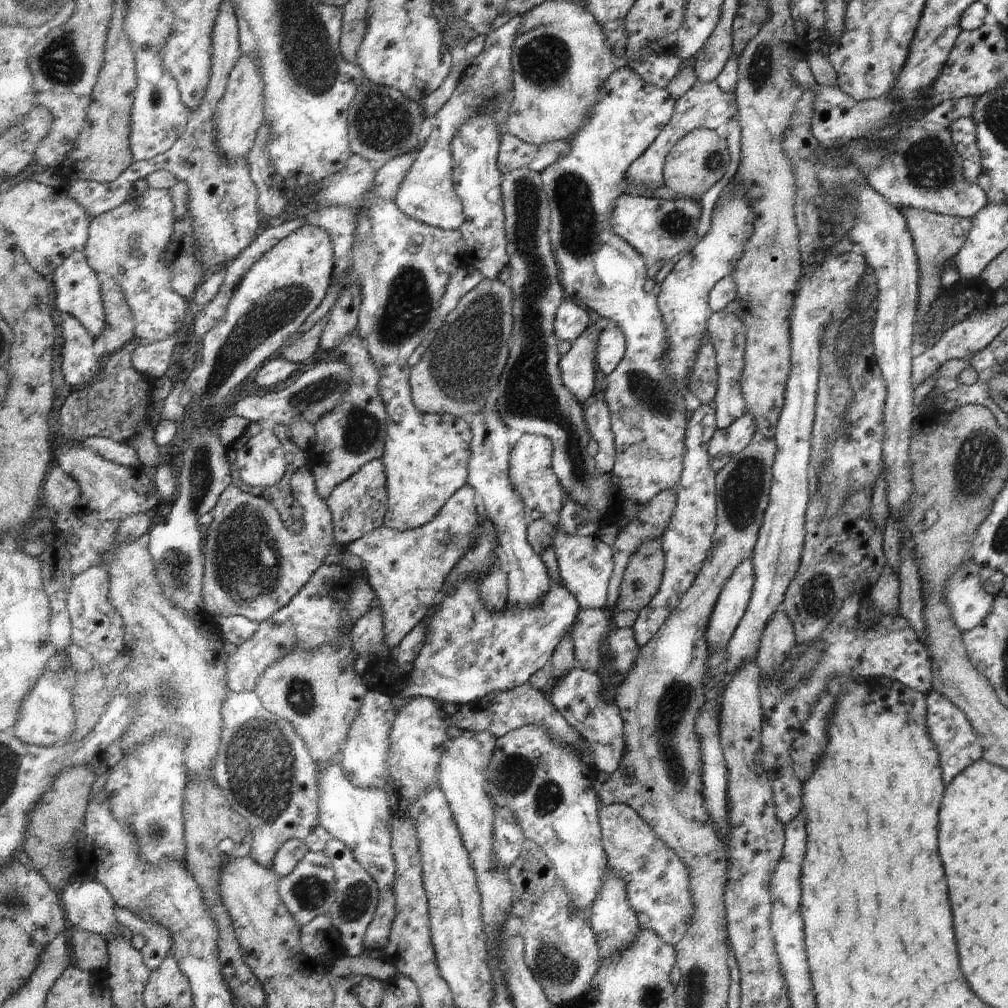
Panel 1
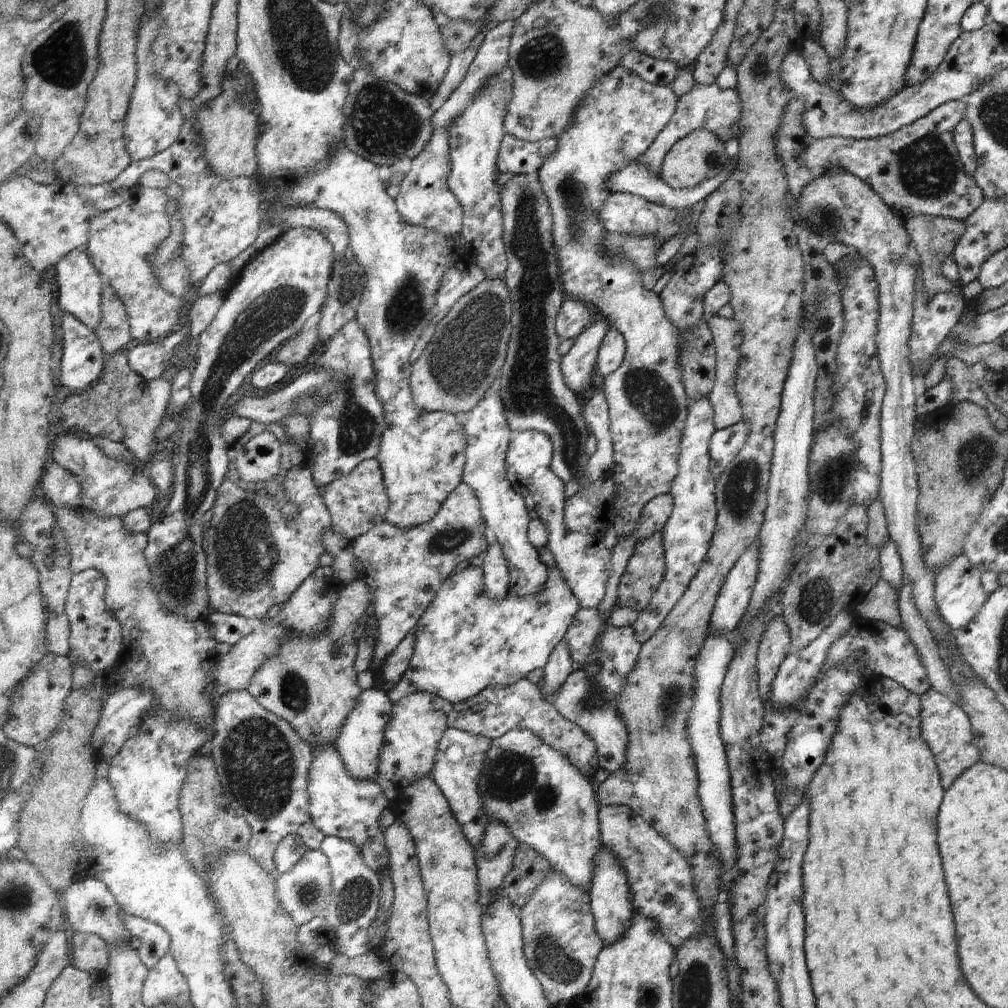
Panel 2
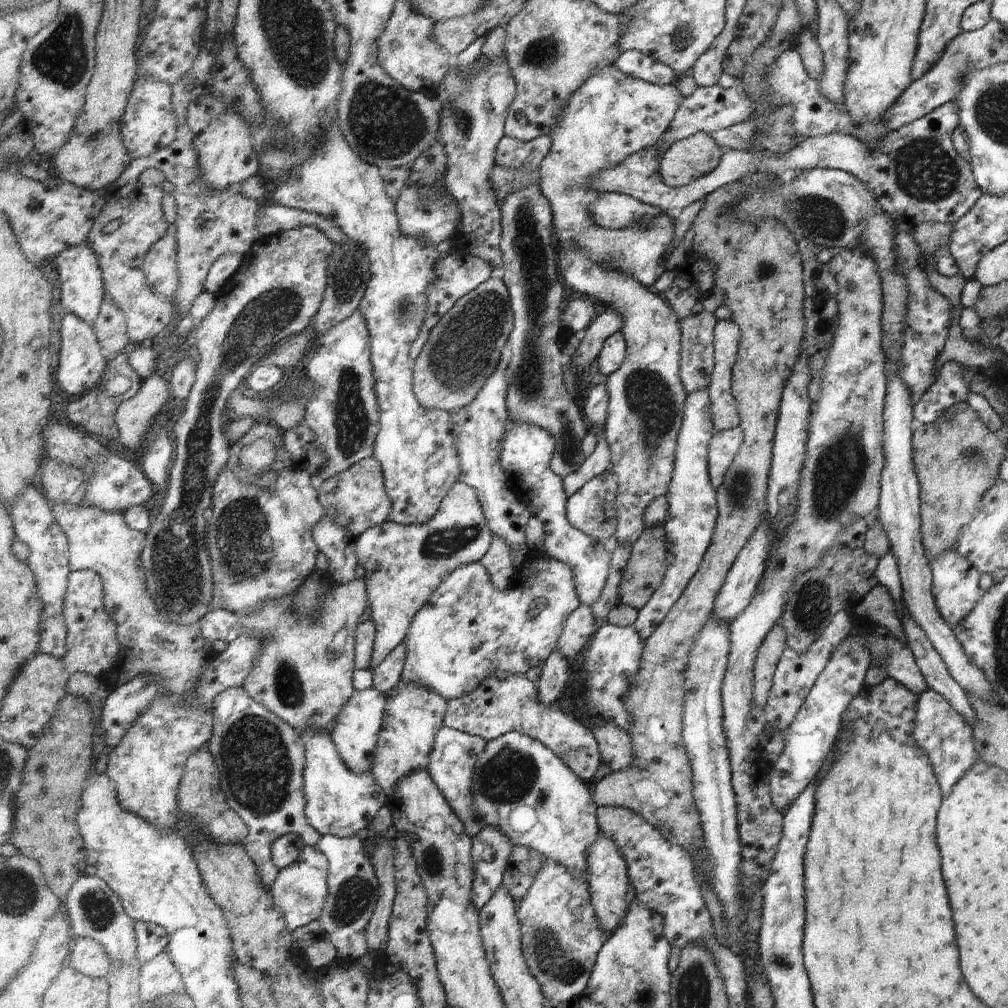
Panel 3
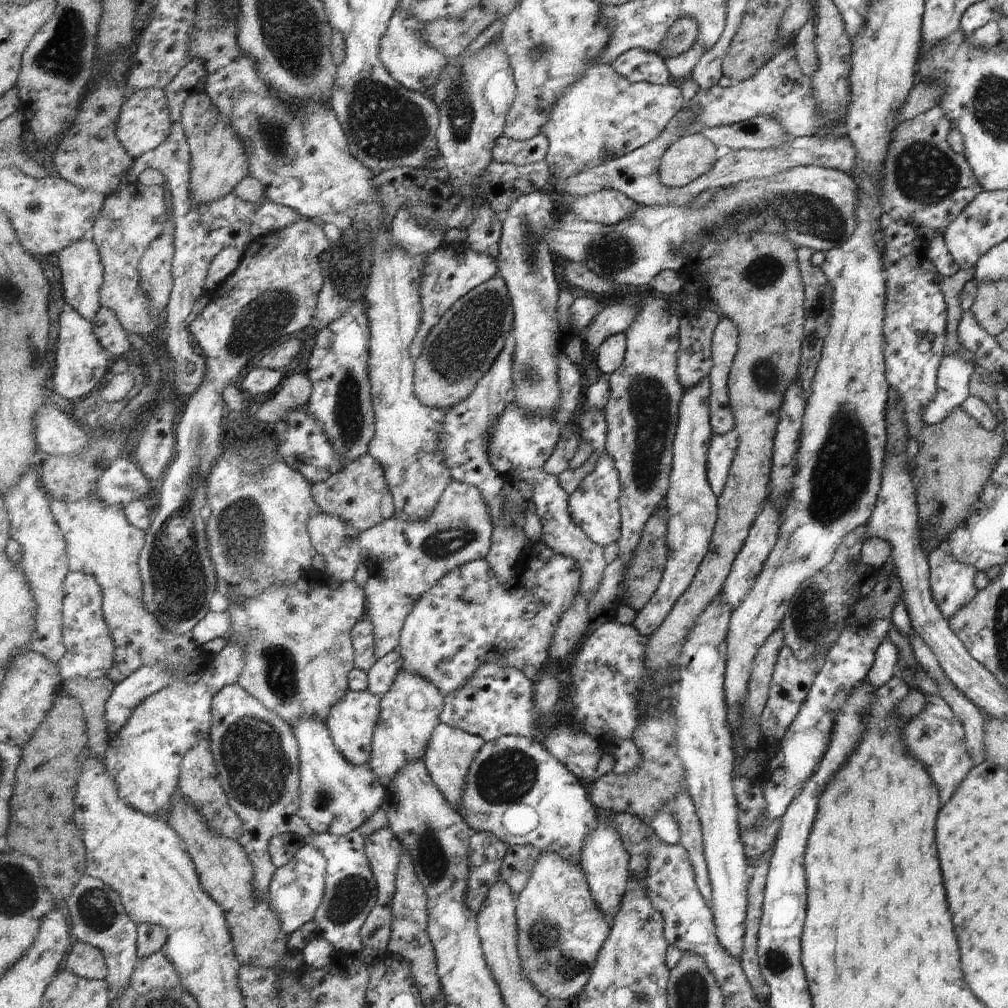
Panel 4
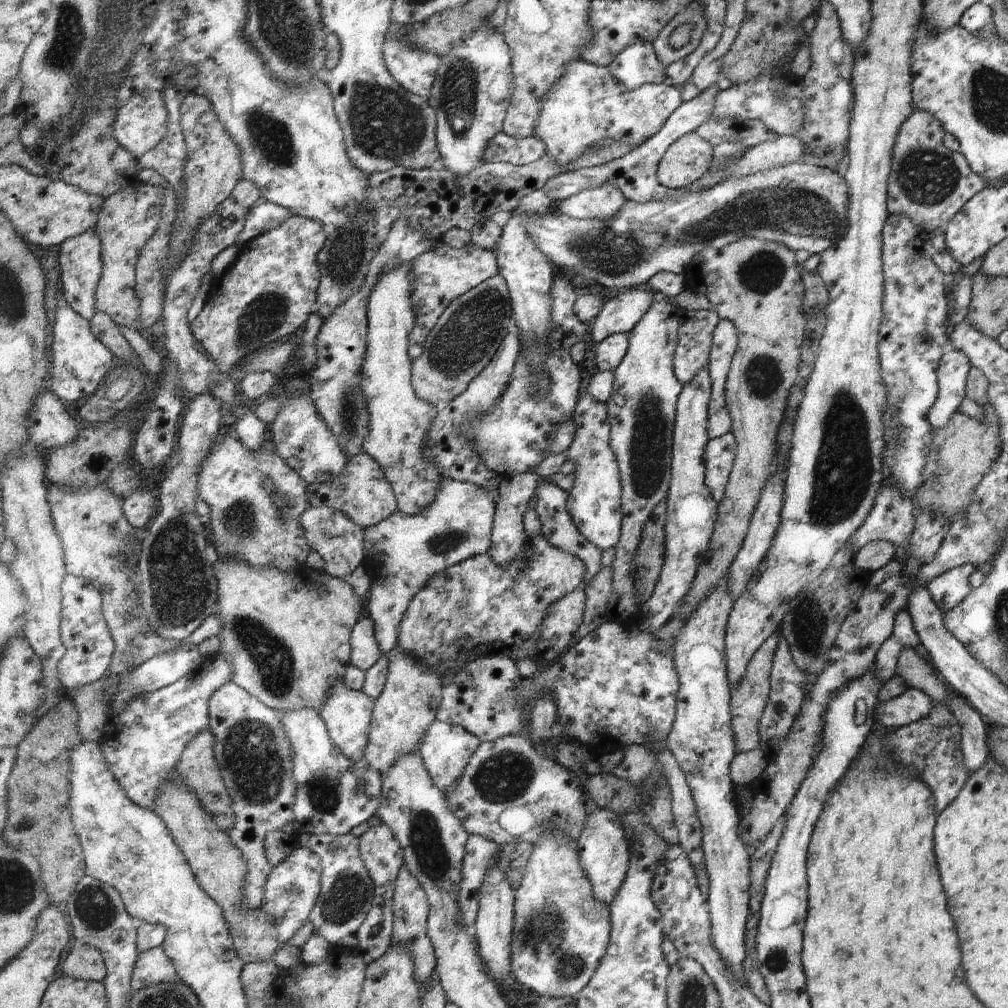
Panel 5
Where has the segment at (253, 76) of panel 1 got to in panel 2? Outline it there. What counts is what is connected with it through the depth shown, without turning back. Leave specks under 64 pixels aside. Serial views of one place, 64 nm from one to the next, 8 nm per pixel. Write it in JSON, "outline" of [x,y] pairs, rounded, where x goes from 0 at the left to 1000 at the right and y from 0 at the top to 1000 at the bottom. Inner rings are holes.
{"outline":[[[243,65],[237,67],[237,71],[240,73],[239,80],[222,87],[217,97],[211,98],[194,112],[194,126],[200,131],[204,145],[203,153],[210,168],[220,178],[253,175],[252,171],[257,167],[255,146],[259,134],[259,119],[258,111],[254,109],[253,83],[245,73]]]}

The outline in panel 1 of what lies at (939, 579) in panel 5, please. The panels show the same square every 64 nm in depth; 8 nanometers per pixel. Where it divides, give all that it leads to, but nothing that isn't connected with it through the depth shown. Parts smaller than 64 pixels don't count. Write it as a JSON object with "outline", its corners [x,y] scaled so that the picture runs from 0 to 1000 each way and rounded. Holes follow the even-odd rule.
{"outline":[[[961,556],[950,563],[937,579],[938,598],[945,617],[953,626],[971,621],[984,606],[986,590],[973,583],[970,565],[968,558]]]}

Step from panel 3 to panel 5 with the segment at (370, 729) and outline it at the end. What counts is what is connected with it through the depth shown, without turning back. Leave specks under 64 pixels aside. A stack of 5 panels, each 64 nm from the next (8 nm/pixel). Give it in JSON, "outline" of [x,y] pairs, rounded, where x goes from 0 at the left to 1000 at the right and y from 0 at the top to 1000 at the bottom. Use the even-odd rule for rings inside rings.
{"outline":[[[335,674],[326,688],[325,694],[316,706],[325,719],[329,733],[333,735],[333,739],[342,747],[342,750],[348,754],[362,753],[373,693],[367,691],[363,687],[347,684],[340,674]]]}

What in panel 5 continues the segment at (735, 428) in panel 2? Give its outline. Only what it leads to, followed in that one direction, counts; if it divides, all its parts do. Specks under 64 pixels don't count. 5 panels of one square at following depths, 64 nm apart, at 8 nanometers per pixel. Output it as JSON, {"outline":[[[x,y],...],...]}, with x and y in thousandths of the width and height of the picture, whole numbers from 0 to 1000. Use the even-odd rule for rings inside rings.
{"outline":[[[725,429],[714,434],[703,435],[696,452],[698,455],[698,477],[705,494],[712,498],[718,492],[723,469],[730,452],[730,436]]]}

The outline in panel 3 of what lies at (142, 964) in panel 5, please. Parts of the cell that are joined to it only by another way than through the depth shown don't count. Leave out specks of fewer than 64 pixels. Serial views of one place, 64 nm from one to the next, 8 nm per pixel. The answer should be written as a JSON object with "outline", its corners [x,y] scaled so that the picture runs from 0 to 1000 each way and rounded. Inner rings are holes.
{"outline":[[[160,945],[154,952],[141,957],[139,989],[142,995],[151,995],[170,985],[186,984],[183,968],[168,945]]]}

